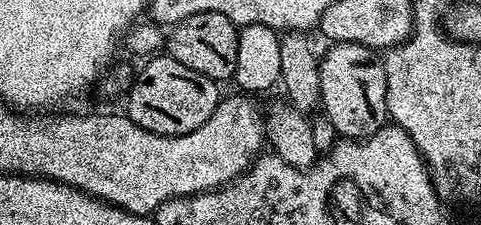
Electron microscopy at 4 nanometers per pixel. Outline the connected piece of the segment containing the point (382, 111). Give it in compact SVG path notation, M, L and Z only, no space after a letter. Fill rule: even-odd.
M355 43L327 46L319 62L321 110L344 139L366 139L387 126L386 74L379 52Z

